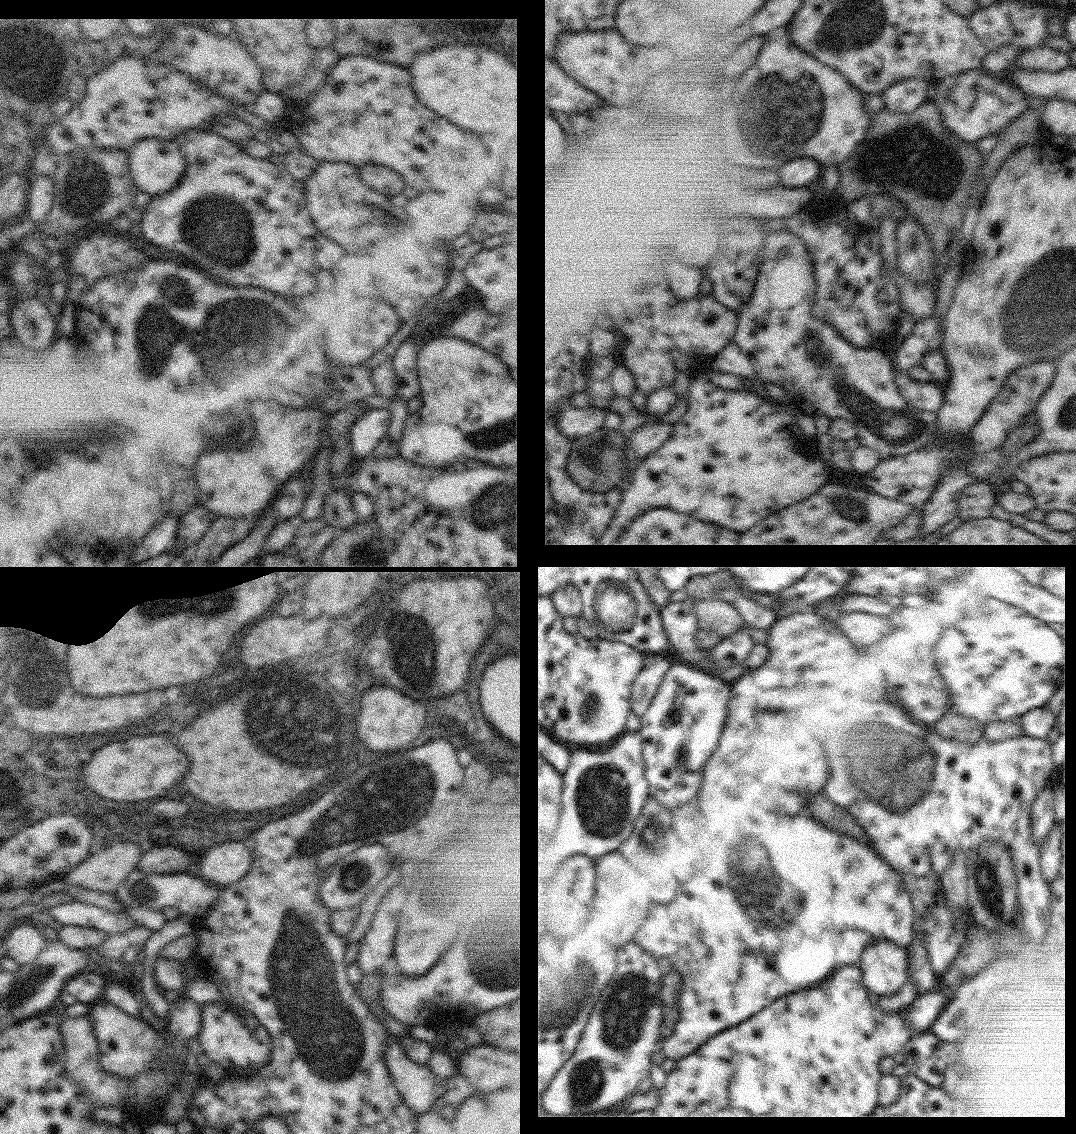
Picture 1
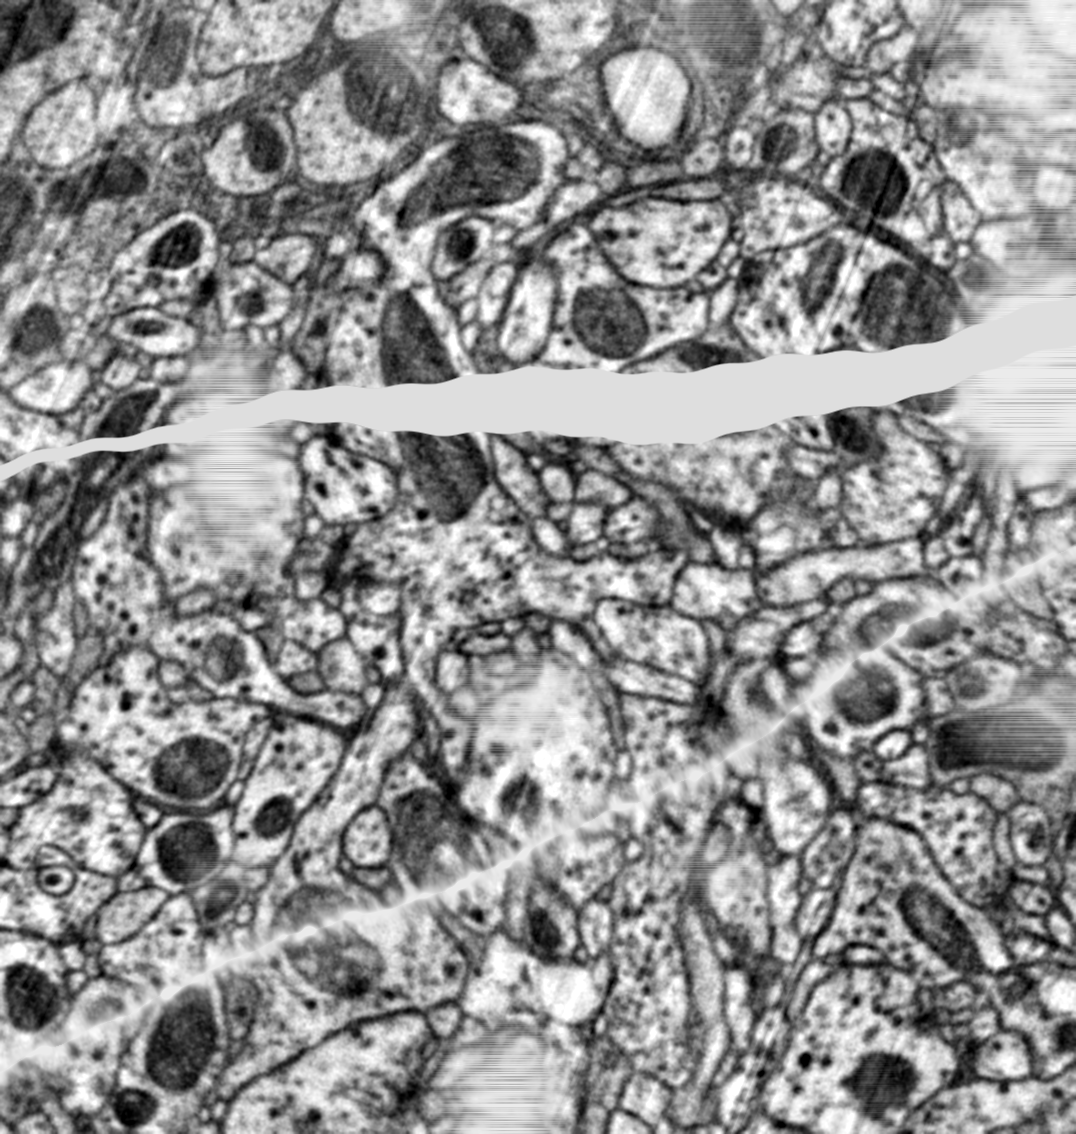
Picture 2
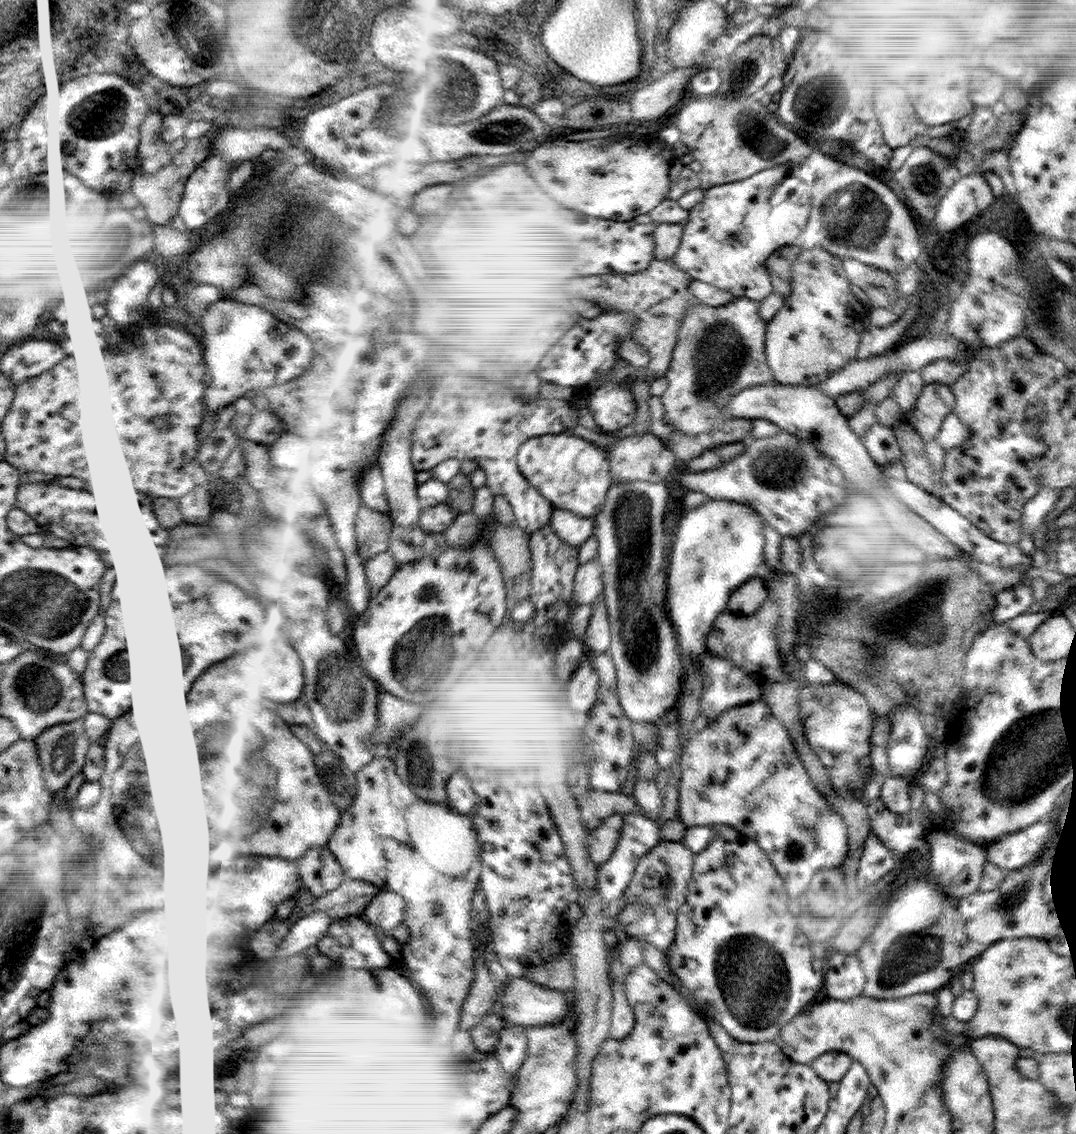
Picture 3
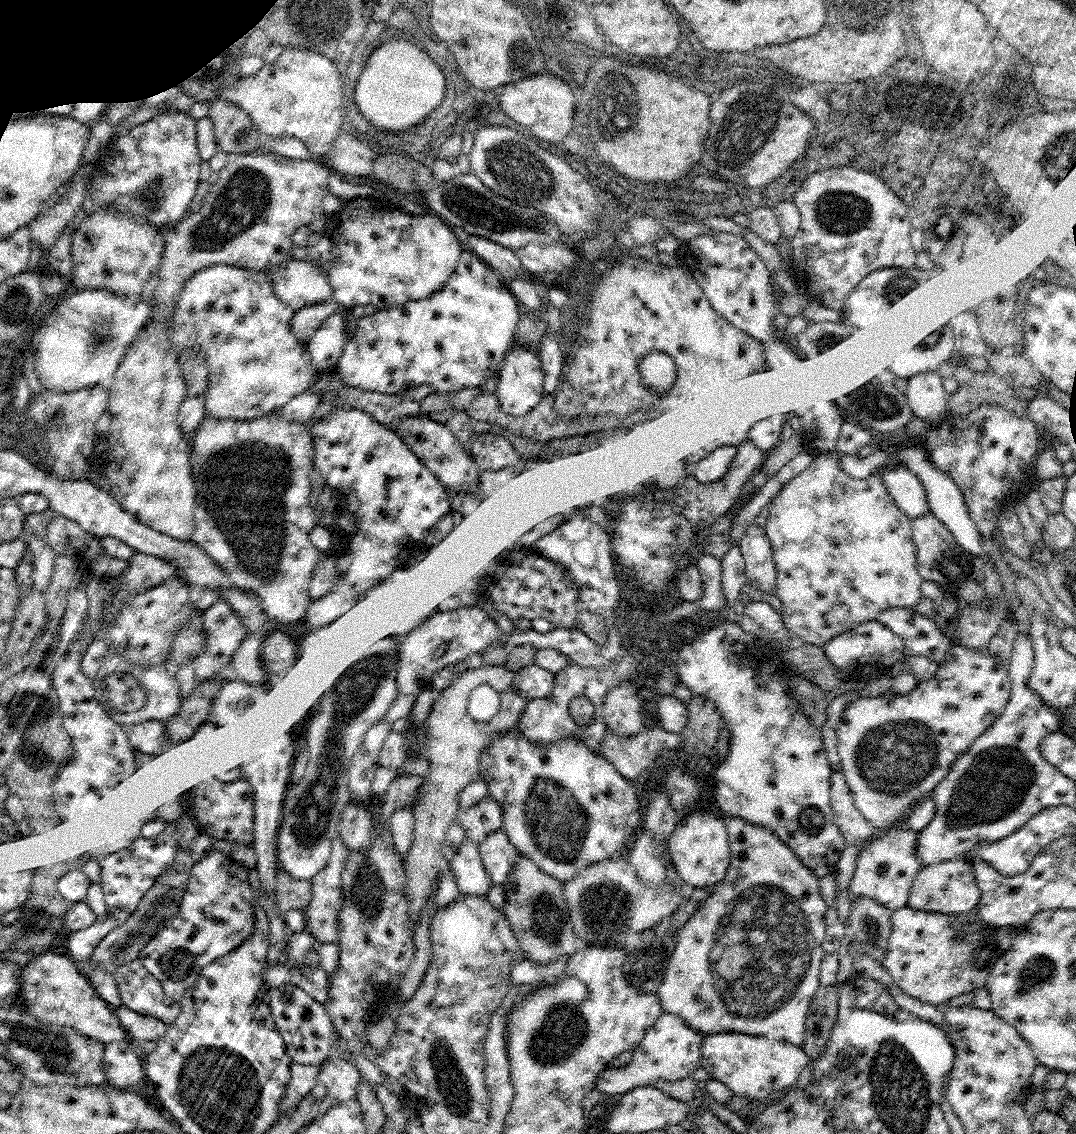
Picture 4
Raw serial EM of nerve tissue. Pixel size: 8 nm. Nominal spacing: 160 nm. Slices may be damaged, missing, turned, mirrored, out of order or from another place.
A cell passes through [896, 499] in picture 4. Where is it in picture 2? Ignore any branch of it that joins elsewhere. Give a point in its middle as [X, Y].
[170, 470]

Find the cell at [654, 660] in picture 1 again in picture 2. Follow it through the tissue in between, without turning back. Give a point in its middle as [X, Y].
[255, 739]

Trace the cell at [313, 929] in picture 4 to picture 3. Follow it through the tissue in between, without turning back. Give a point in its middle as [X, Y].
[609, 741]

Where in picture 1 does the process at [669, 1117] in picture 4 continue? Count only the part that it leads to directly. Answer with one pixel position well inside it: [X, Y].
[928, 1055]

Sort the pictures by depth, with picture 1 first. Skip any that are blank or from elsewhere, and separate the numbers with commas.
1, 2, 3, 4

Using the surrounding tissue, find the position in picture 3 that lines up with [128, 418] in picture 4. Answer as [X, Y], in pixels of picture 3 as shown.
[833, 287]

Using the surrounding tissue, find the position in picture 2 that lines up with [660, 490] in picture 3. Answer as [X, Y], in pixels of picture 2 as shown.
[770, 668]

